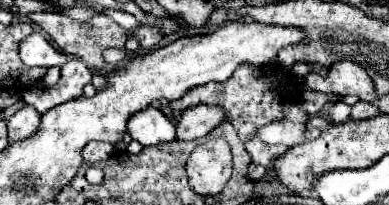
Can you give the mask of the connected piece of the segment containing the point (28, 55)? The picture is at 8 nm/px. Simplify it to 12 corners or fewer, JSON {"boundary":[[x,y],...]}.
{"boundary":[[31,33],[19,45],[29,67],[61,67],[67,55],[41,33]]}

